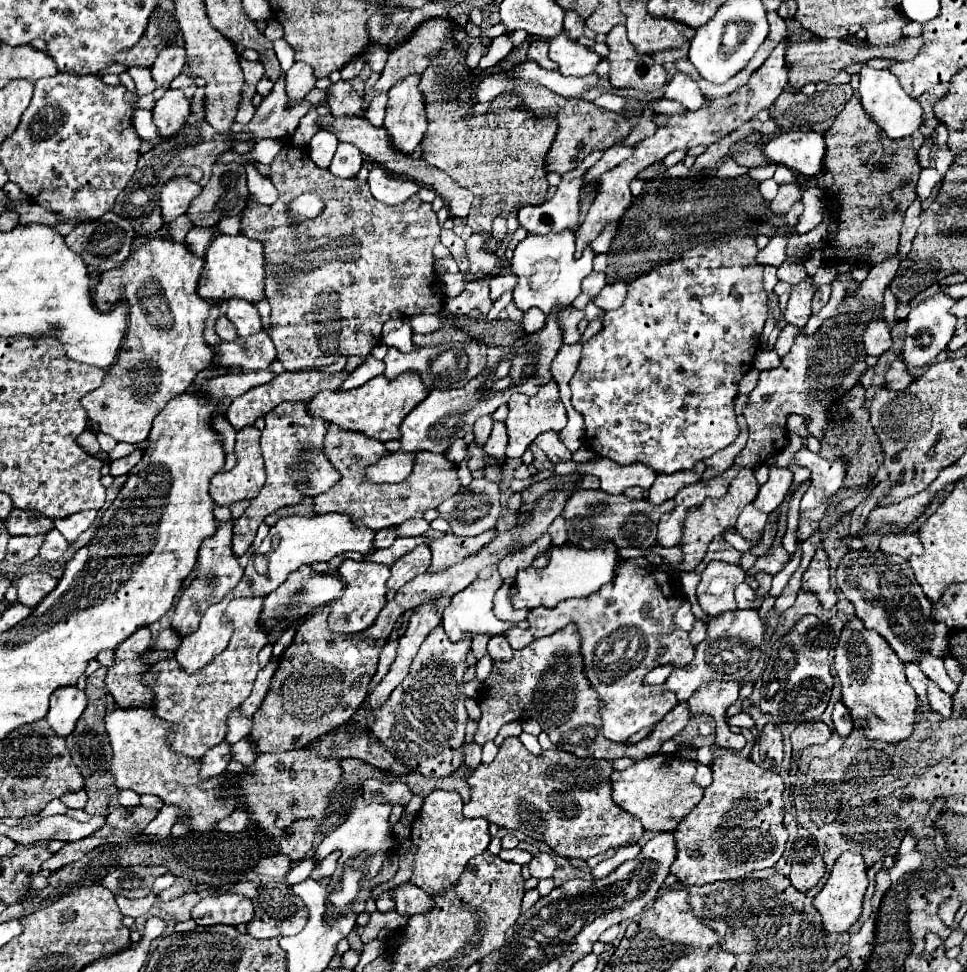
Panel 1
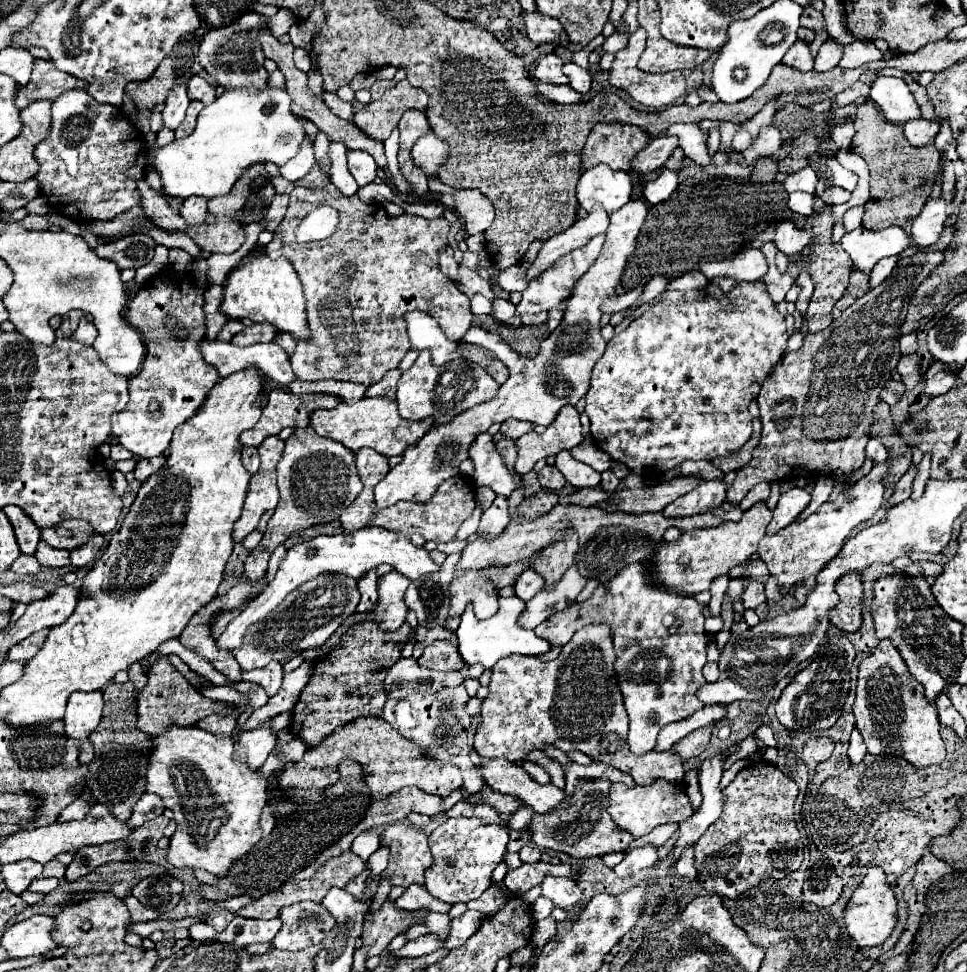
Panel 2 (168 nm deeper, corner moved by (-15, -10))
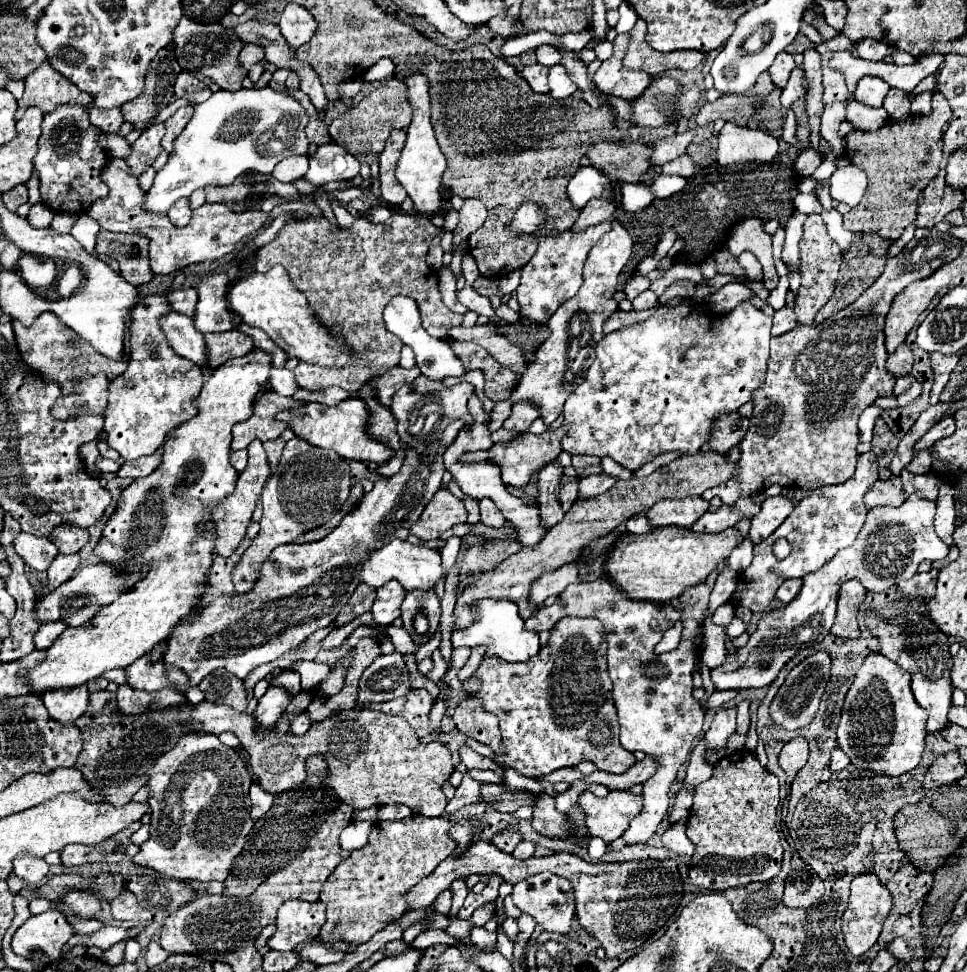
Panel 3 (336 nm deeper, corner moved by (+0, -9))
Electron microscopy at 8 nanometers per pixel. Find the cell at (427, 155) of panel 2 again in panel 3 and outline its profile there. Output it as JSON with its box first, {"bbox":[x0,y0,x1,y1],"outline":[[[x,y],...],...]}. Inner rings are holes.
{"bbox":[396,74,446,214],"outline":[[[412,74],[404,80],[408,88],[408,102],[414,108],[412,122],[406,130],[406,146],[400,154],[400,160],[396,164],[396,178],[406,188],[408,196],[414,200],[414,208],[420,214],[432,214],[438,212],[442,206],[442,194],[440,194],[440,178],[446,170],[446,158],[440,152],[440,146],[434,138],[434,130],[430,124],[430,100],[428,100],[428,80],[422,74]]]}

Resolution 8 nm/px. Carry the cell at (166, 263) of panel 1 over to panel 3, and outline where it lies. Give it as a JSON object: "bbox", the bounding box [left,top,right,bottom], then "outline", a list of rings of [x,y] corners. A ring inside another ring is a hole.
{"bbox":[104,296,204,460],"outline":[[[146,296],[144,300],[140,300],[140,304],[136,304],[136,308],[132,308],[132,314],[130,314],[130,326],[128,326],[130,360],[128,360],[126,372],[110,382],[108,412],[106,412],[106,422],[104,422],[106,442],[124,460],[136,460],[138,456],[146,456],[146,454],[156,452],[164,444],[166,434],[172,428],[190,420],[198,412],[196,406],[190,404],[190,402],[200,394],[200,388],[204,384],[204,372],[194,362],[188,362],[186,358],[180,358],[168,346],[168,342],[164,338],[164,332],[160,328],[160,318],[164,318],[170,312],[172,312],[172,306],[170,306],[166,296]]]}

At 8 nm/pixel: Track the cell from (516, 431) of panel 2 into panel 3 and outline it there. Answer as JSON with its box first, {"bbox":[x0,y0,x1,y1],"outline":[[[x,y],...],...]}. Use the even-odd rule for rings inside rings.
{"bbox":[504,404,538,432],"outline":[[[514,404],[510,418],[504,422],[504,430],[512,432],[526,432],[528,426],[538,418],[538,412],[534,406],[528,408],[528,404]]]}

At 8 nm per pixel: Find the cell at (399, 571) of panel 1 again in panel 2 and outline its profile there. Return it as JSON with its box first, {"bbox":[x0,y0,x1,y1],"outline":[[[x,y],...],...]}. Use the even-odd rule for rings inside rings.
{"bbox":[405,555,461,629],"outline":[[[449,555],[435,575],[423,575],[423,579],[411,581],[405,593],[405,605],[417,613],[419,625],[427,629],[441,627],[449,617],[449,583],[455,575],[461,555]]]}

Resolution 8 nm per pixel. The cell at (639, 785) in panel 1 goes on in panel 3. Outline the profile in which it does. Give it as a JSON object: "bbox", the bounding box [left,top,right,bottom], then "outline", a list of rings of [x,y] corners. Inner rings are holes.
{"bbox":[578,790,642,844],"outline":[[[586,790],[580,794],[578,804],[586,812],[590,836],[598,836],[606,844],[620,838],[630,820],[642,812],[642,796],[628,790],[612,790],[606,798],[598,798]]]}

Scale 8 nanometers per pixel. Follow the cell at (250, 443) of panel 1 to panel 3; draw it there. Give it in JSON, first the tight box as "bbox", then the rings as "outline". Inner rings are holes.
{"bbox":[210,440,270,558],"outline":[[[256,440],[256,442],[252,442],[248,446],[248,464],[246,464],[244,472],[240,472],[240,476],[238,476],[238,484],[236,484],[234,494],[230,494],[216,510],[212,510],[210,520],[216,526],[216,534],[218,534],[216,550],[214,550],[216,554],[226,558],[226,556],[230,556],[238,548],[238,544],[242,542],[242,538],[246,534],[246,528],[248,528],[250,518],[252,518],[252,512],[254,512],[254,508],[256,508],[256,504],[260,500],[260,490],[262,490],[264,482],[268,480],[268,476],[270,476],[268,458],[266,458],[262,442]]]}

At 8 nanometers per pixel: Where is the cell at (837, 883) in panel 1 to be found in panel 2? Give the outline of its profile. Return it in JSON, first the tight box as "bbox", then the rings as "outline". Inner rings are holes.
{"bbox":[845,867,897,947],"outline":[[[871,867],[861,883],[859,889],[855,889],[847,911],[845,911],[845,925],[849,935],[861,945],[861,947],[875,947],[881,945],[895,929],[897,925],[897,899],[887,883],[887,875],[881,867]]]}

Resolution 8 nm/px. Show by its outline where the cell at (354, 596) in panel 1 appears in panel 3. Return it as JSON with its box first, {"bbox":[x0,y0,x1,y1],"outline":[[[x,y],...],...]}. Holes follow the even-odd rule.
{"bbox":[372,580,406,626],"outline":[[[390,580],[376,590],[372,616],[378,626],[390,626],[400,616],[400,602],[404,592],[406,590],[396,580]]]}

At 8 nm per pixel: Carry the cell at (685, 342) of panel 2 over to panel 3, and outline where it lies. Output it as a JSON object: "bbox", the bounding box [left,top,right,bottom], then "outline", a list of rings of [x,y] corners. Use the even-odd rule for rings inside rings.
{"bbox":[562,298,772,470],"outline":[[[672,298],[666,304],[660,304],[648,320],[632,324],[632,326],[624,326],[620,330],[614,330],[614,332],[606,334],[596,344],[596,360],[588,368],[586,380],[582,382],[582,386],[578,386],[578,390],[574,390],[574,394],[568,396],[568,400],[564,404],[564,424],[568,424],[568,434],[566,434],[564,442],[562,442],[562,448],[566,452],[570,452],[570,454],[592,454],[592,456],[600,456],[600,458],[610,456],[620,466],[624,466],[628,470],[636,470],[636,468],[652,462],[660,454],[666,454],[666,452],[696,454],[702,448],[702,444],[710,442],[712,422],[716,422],[716,418],[720,414],[736,412],[744,402],[750,400],[750,394],[764,380],[768,358],[770,358],[768,344],[770,344],[772,318],[766,316],[760,308],[754,308],[750,302],[740,302],[734,310],[730,310],[726,314],[714,314],[712,310],[704,310],[704,308],[708,308],[708,306],[698,304],[698,302],[690,300],[690,298]]]}

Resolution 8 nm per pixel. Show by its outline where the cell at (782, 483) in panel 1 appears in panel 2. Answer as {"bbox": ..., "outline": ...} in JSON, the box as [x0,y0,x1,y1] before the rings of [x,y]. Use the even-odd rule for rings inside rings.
{"bbox":[767,487,811,535],"outline":[[[793,487],[791,491],[783,493],[773,511],[773,519],[767,527],[767,533],[775,535],[779,529],[791,525],[801,515],[801,511],[809,505],[809,501],[811,501],[811,495],[801,487]]]}

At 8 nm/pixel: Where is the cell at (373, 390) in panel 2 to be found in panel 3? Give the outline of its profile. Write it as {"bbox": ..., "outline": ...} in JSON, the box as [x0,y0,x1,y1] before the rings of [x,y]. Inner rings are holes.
{"bbox":[370,368,420,406],"outline":[[[392,368],[388,370],[386,374],[374,378],[370,384],[372,384],[372,390],[374,390],[374,396],[376,396],[376,402],[380,402],[382,406],[390,406],[390,396],[404,384],[412,382],[416,376],[420,376],[420,368],[412,368],[412,370],[406,370],[406,368]]]}

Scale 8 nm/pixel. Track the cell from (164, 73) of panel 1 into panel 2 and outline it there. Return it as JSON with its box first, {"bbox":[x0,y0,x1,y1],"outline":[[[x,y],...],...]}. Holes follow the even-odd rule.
{"bbox":[163,83,189,131],"outline":[[[181,83],[179,87],[175,87],[175,91],[171,91],[171,95],[167,97],[165,103],[165,111],[163,111],[163,127],[175,131],[183,119],[185,119],[185,111],[189,107],[189,97],[187,97],[187,85]]]}

